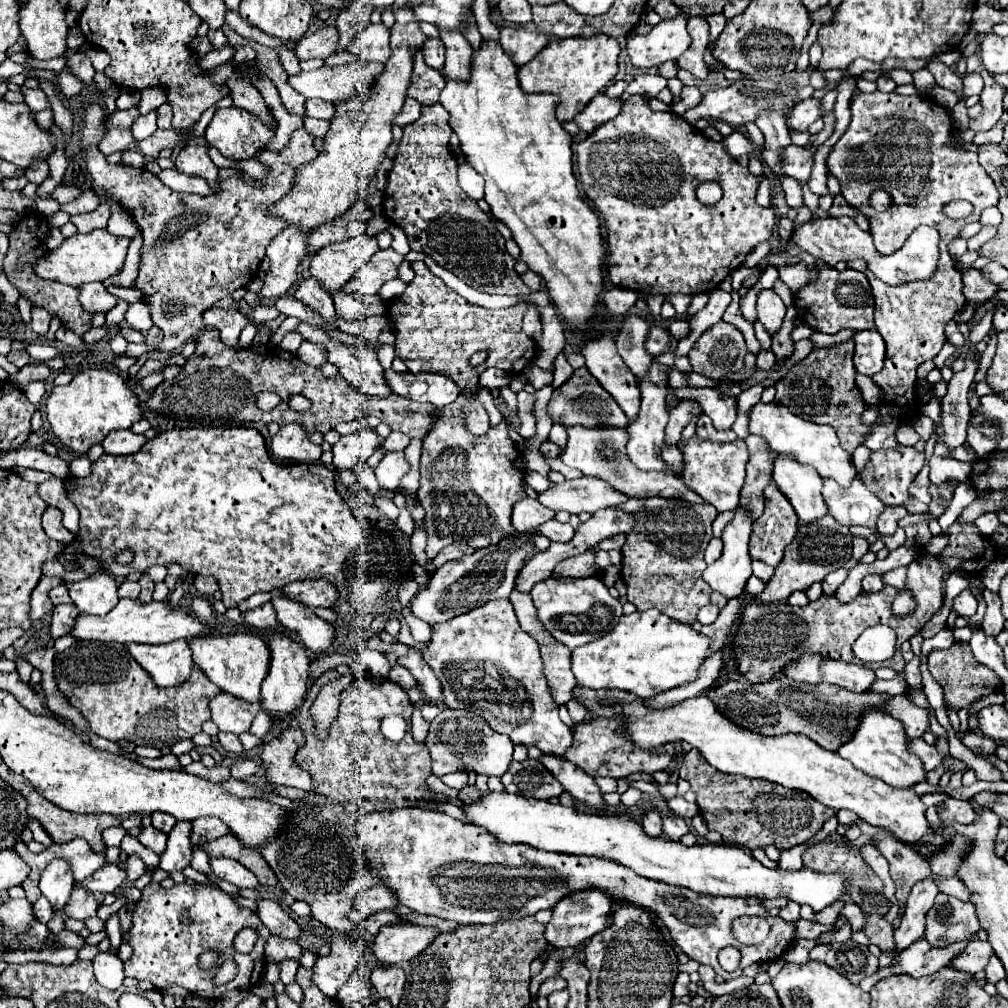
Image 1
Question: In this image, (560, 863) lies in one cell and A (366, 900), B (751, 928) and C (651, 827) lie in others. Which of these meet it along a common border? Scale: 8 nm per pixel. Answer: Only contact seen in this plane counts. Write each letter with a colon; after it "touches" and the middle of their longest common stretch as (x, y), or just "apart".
A: touches (391, 888)
B: touches (745, 915)
C: apart

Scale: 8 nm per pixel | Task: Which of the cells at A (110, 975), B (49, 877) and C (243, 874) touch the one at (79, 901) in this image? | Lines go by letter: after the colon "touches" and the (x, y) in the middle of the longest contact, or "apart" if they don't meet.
A: apart
B: touches (68, 900)
C: apart

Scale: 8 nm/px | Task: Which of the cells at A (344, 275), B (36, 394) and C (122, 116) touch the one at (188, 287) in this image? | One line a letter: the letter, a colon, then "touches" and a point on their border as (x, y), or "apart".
A: apart
B: apart
C: touches (102, 138)

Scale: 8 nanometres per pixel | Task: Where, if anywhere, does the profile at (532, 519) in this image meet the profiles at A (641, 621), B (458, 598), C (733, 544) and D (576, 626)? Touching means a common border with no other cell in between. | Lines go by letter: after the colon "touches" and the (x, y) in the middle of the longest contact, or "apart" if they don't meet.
A: apart
B: touches (525, 531)
C: apart
D: apart

